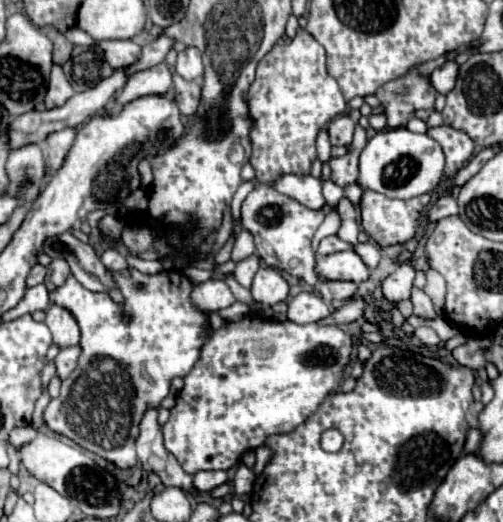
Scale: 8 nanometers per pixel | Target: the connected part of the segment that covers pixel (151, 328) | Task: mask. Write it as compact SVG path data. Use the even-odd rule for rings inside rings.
M128 268L130 276L122 276L120 272L110 270L114 276L116 288L122 292L124 302L110 300L108 292L92 292L86 290L74 276L70 274L62 286L50 292L50 304L58 304L66 308L80 326L80 360L78 368L62 380L60 396L50 400L44 410L44 422L52 432L64 434L82 448L114 462L120 468L132 468L136 458L136 438L140 432L142 416L148 408L160 408L162 400L168 396L168 388L172 378L184 378L196 360L200 358L200 350L212 334L208 316L192 302L192 280L176 270L164 270L158 274L142 274L136 268ZM134 284L144 284L144 288L136 290Z

